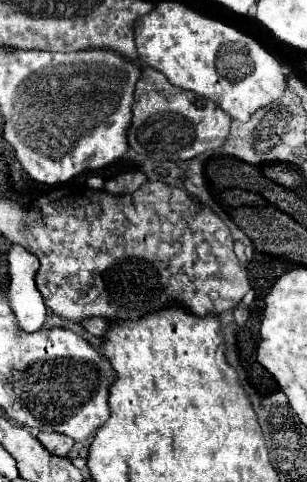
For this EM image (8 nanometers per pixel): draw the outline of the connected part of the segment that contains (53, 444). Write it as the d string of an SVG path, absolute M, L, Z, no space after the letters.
M40 432L38 440L44 444L44 448L56 456L68 456L68 452L74 446L74 440L64 436L64 434L50 434L50 432Z

